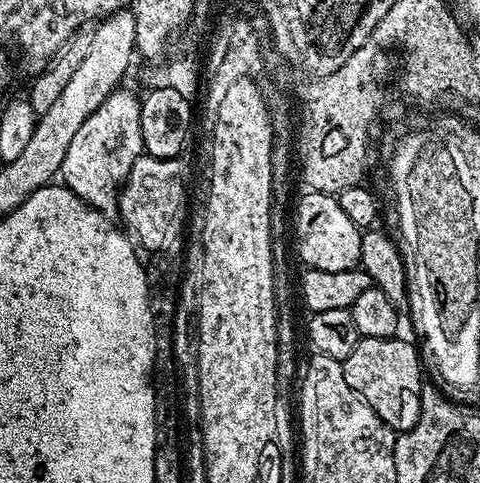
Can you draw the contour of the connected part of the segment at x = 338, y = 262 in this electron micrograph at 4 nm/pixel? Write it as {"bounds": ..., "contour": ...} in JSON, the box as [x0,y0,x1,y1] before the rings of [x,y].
{"bounds":[294,191,361,273],"contour":[[[308,191],[294,207],[294,255],[301,259],[308,269],[322,269],[330,273],[345,271],[360,262],[361,228],[346,217],[339,198],[321,191]]]}

